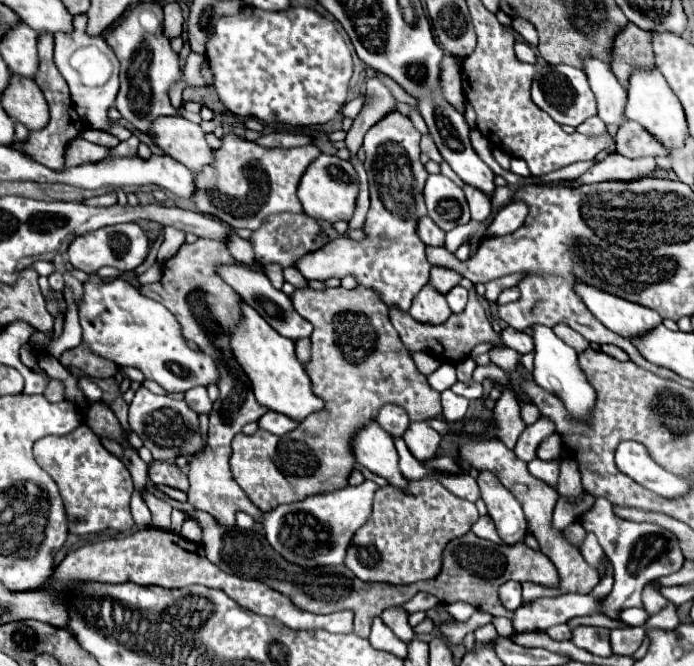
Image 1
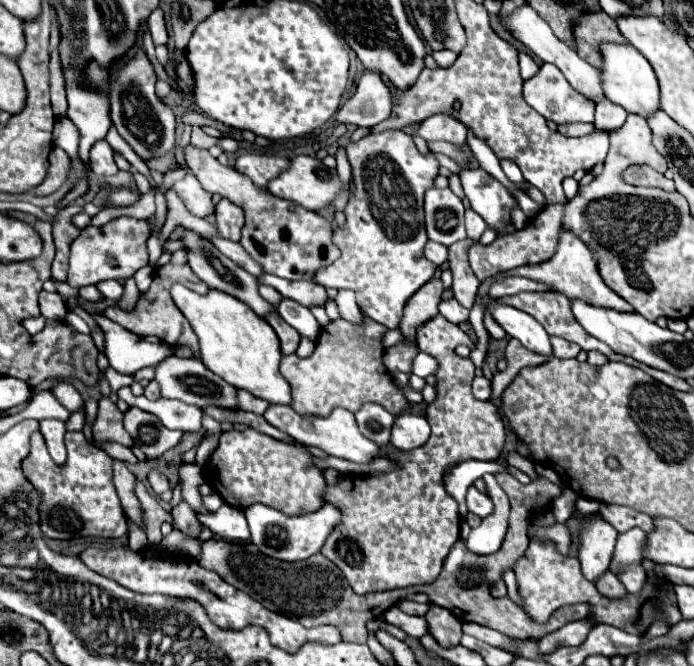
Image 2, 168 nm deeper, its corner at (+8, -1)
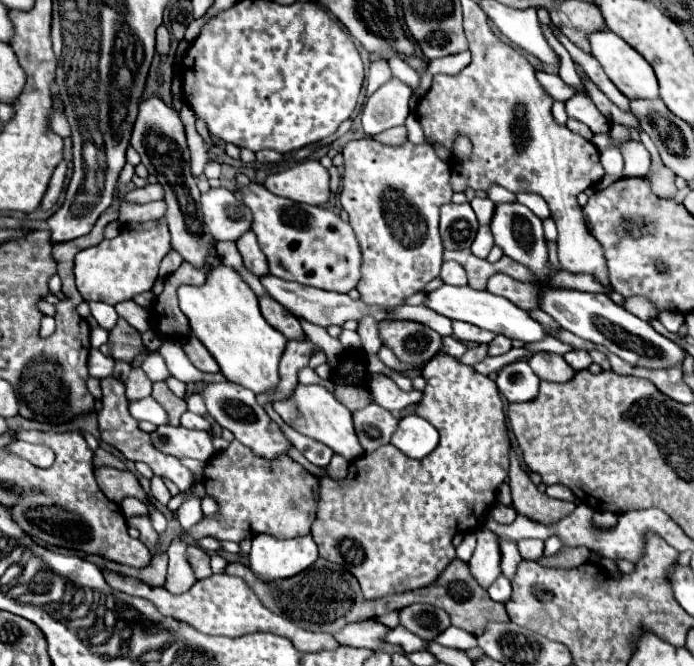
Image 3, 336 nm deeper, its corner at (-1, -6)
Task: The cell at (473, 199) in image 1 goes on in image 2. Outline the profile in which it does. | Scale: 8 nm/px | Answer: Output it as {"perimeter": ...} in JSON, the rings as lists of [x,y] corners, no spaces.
{"perimeter":[[[466,208],[466,232],[468,232],[468,238],[478,240],[484,230],[486,230],[486,222],[482,220],[482,216],[478,216],[472,208]]]}

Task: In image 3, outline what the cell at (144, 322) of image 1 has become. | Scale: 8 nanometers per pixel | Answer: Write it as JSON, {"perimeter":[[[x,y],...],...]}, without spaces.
{"perimeter":[[[223,381],[223,383],[209,383],[201,395],[205,397],[205,405],[209,415],[223,427],[229,429],[237,441],[247,445],[257,457],[263,457],[267,461],[275,461],[277,457],[287,455],[287,449],[291,447],[291,441],[285,437],[281,427],[271,421],[271,417],[265,413],[265,409],[255,401],[255,393],[249,389],[243,389],[241,385]]]}

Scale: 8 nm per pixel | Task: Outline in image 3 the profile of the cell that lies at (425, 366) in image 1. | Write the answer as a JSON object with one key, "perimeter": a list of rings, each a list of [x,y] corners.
{"perimeter":[[[383,321],[379,337],[403,363],[427,363],[441,347],[441,335],[413,321]]]}

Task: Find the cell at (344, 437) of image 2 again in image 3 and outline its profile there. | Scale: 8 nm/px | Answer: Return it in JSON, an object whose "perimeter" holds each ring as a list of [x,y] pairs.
{"perimeter":[[[297,385],[293,395],[289,395],[283,401],[275,401],[273,407],[289,427],[293,427],[295,431],[299,431],[307,437],[313,437],[313,439],[325,443],[337,455],[343,455],[347,461],[353,461],[363,455],[363,447],[359,445],[355,429],[353,429],[351,411],[343,403],[339,403],[327,387],[323,387],[323,385]]]}

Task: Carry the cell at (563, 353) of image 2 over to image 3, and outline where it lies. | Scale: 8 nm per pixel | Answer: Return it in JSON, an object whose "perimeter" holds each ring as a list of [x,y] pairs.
{"perimeter":[[[575,349],[575,351],[569,351],[569,353],[565,355],[565,361],[567,361],[575,371],[589,369],[589,365],[593,363],[587,351],[577,351],[577,349]]]}

